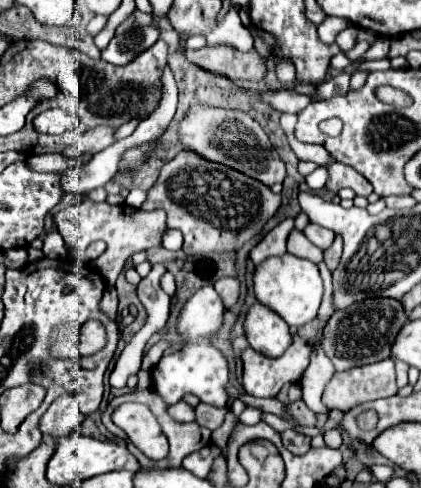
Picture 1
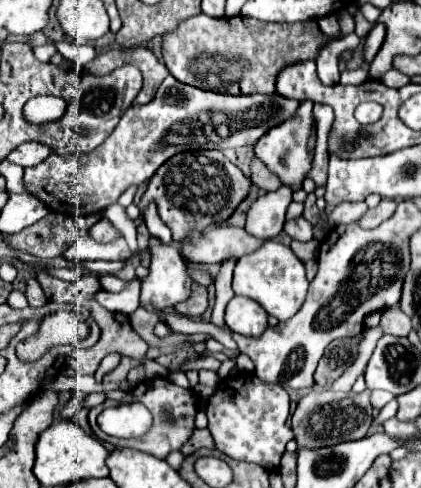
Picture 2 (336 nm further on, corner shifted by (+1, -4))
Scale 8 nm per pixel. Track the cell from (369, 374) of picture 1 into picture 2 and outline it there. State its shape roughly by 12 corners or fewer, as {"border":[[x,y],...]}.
{"border":[[310,391],[292,415],[302,449],[358,441],[370,391]]}

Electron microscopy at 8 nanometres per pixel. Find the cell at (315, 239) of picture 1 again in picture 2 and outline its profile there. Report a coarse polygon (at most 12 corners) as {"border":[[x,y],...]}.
{"border":[[304,217],[286,221],[284,231],[296,241],[312,241]]}

